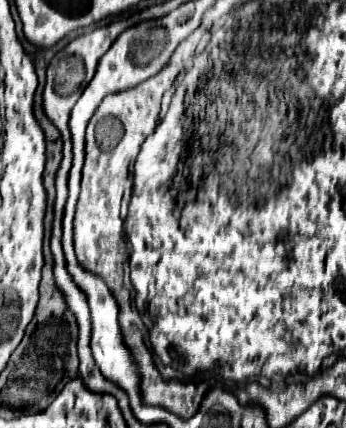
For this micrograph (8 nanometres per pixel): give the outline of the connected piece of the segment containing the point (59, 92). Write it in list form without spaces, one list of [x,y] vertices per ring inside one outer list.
[[[118,19],[118,21],[114,21],[114,23],[106,25],[106,27],[96,27],[92,33],[72,39],[50,61],[48,77],[46,77],[46,87],[44,87],[44,111],[46,111],[46,115],[50,117],[50,121],[59,131],[70,131],[68,122],[76,101],[80,99],[84,87],[92,81],[100,57],[110,49],[112,41],[120,33],[122,33],[122,19]]]

